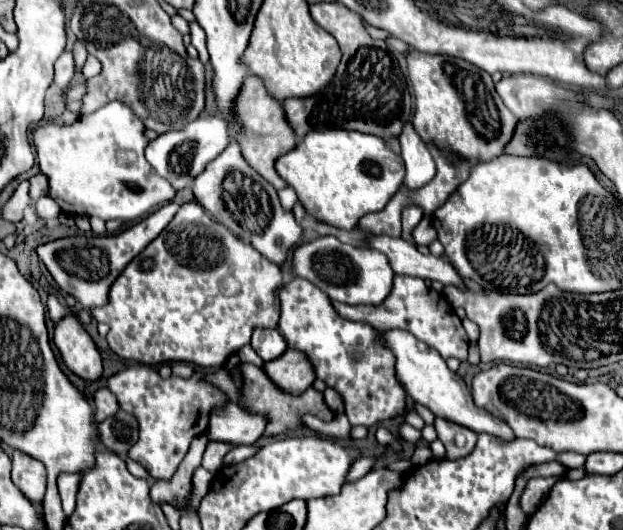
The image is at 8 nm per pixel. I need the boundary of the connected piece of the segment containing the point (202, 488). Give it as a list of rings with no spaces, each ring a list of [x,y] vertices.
[[[196,470],[196,474],[194,474],[194,480],[192,480],[192,484],[194,484],[194,494],[190,496],[192,498],[192,508],[198,508],[198,504],[200,504],[200,500],[202,500],[202,496],[208,492],[208,488],[210,488],[210,482],[212,482],[212,474],[208,472],[208,470]]]

